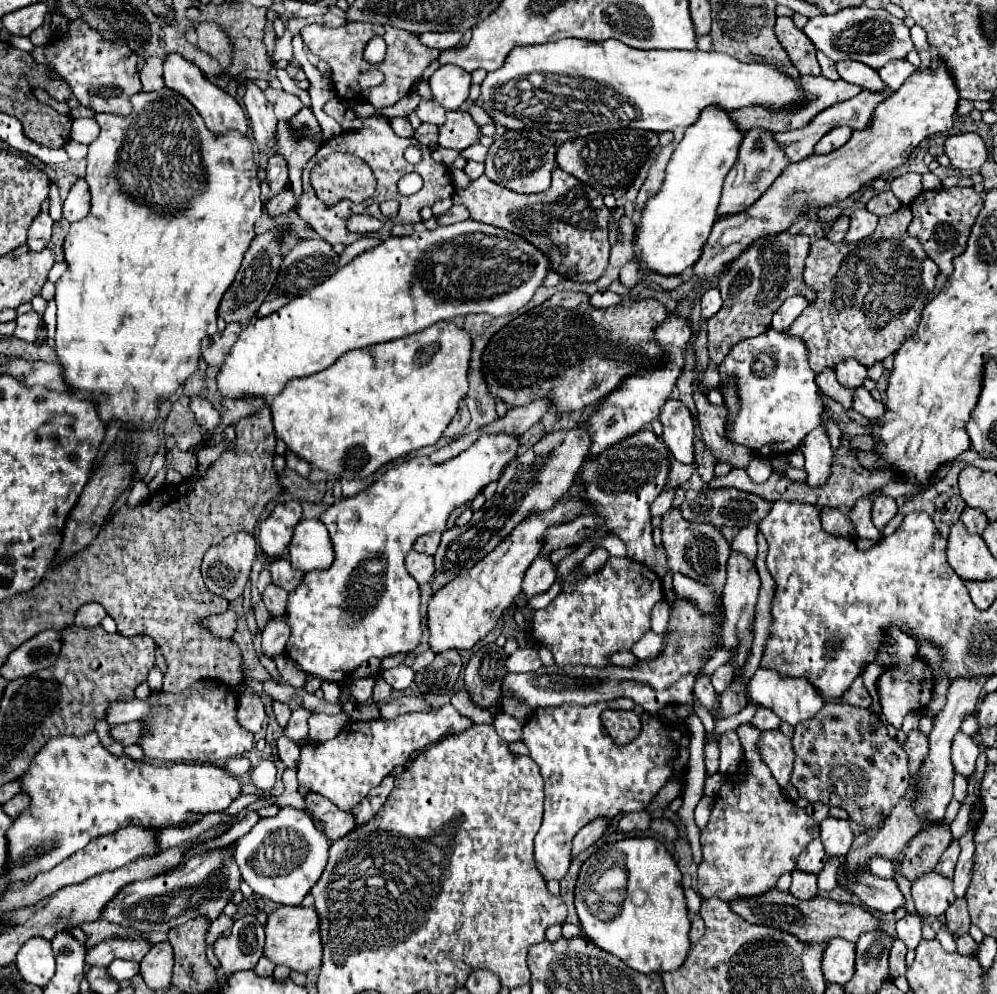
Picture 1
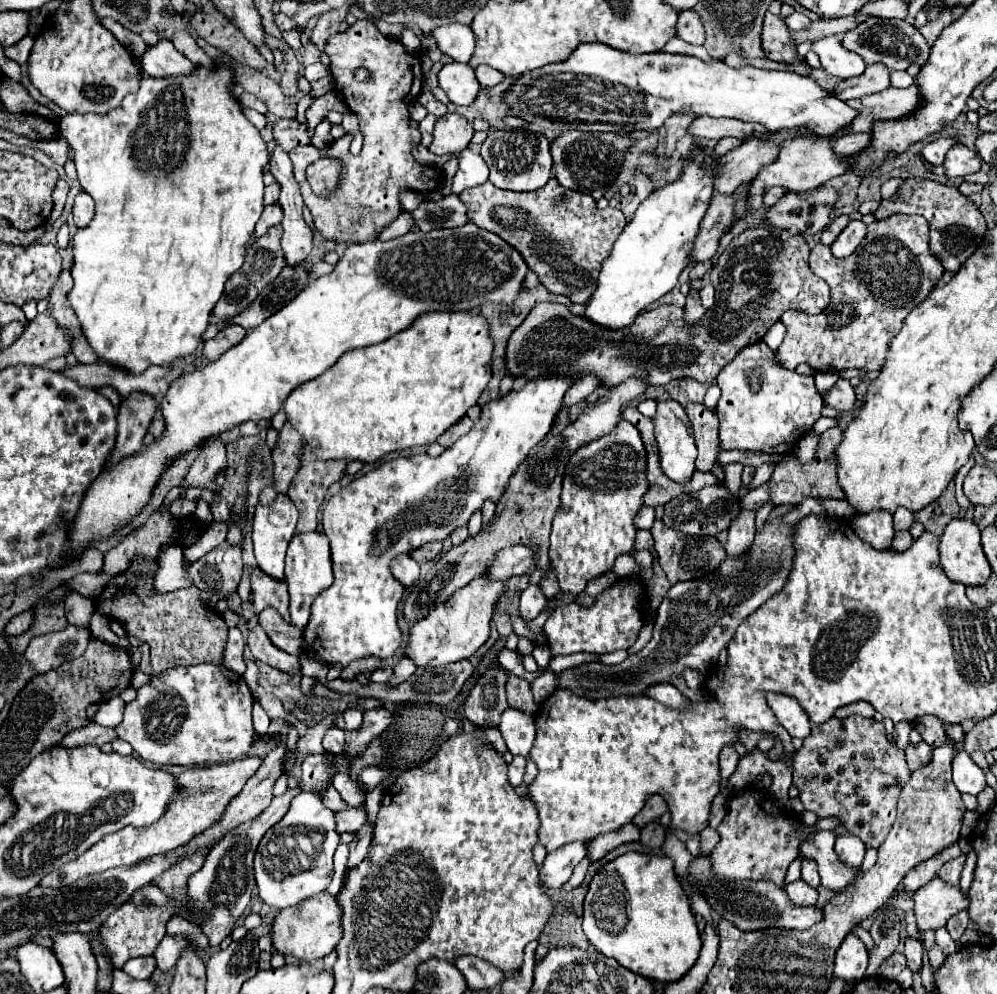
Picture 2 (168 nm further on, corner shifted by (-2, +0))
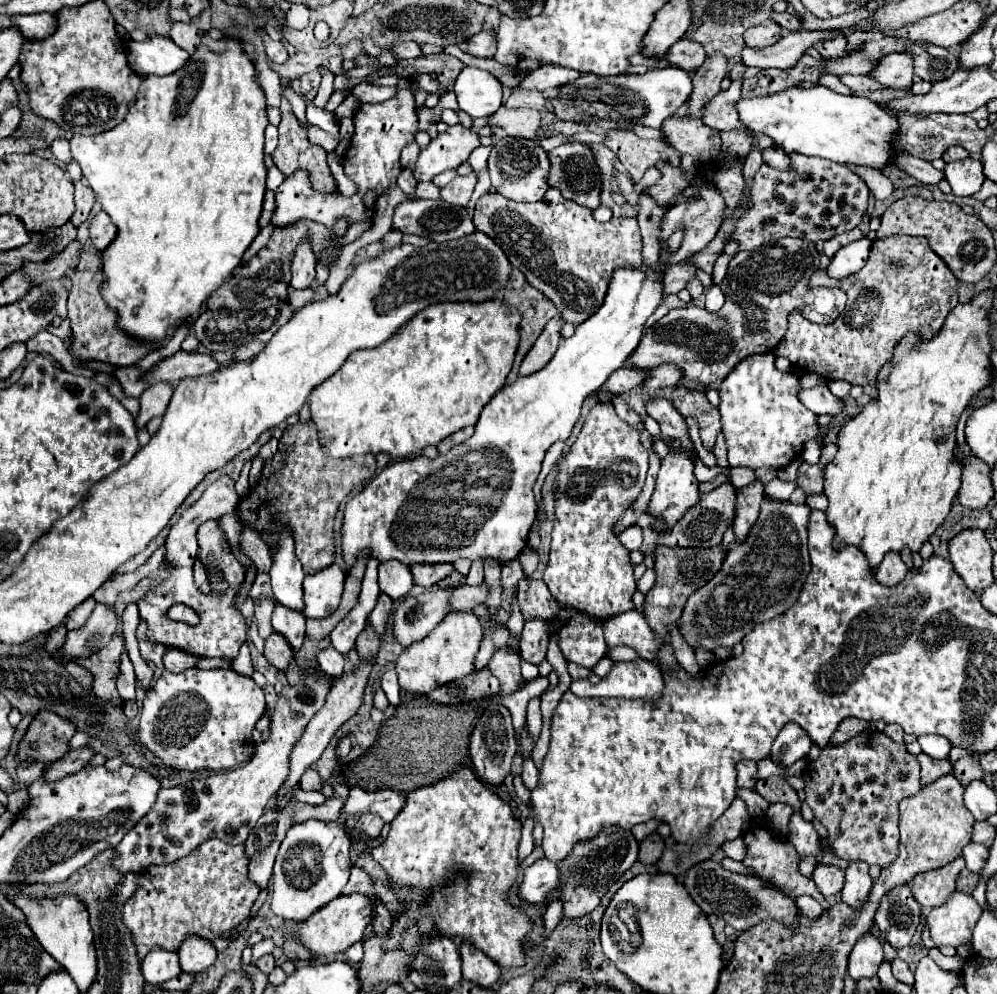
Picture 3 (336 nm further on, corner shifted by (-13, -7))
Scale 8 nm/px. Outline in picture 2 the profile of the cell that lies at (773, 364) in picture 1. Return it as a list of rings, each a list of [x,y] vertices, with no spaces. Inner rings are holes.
[[[757,342],[741,350],[733,362],[723,366],[715,382],[721,388],[715,412],[719,418],[719,446],[723,450],[737,448],[765,454],[785,454],[789,452],[789,446],[805,436],[813,422],[821,416],[823,400],[813,378],[781,368],[765,342]]]

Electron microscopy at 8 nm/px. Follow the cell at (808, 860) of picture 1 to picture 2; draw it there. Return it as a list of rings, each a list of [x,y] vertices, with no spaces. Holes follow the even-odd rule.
[[[803,858],[803,866],[801,866],[801,878],[809,884],[809,886],[813,886],[813,888],[817,888],[819,886],[819,872],[817,872],[817,864],[813,862],[813,860],[809,860],[809,858]]]

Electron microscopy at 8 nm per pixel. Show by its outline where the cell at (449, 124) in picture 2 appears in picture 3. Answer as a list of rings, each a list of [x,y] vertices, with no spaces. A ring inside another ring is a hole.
[[[452,125],[436,139],[432,139],[424,151],[420,151],[418,163],[414,167],[414,177],[418,181],[432,181],[446,169],[458,169],[478,145],[478,133],[464,125]]]

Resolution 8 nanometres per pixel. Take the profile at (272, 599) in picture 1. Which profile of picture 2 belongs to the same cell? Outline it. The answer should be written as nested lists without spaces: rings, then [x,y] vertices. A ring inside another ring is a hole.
[[[265,608],[259,614],[259,626],[265,630],[265,634],[269,636],[273,646],[277,646],[279,650],[293,654],[293,656],[301,654],[303,630],[297,630],[297,626],[283,622],[283,618],[277,614],[277,610]]]

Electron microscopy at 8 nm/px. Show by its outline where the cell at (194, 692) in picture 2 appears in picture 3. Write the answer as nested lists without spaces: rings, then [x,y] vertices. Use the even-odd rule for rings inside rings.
[[[194,667],[178,675],[164,671],[144,697],[136,737],[140,745],[144,745],[152,755],[156,755],[168,769],[176,771],[232,769],[246,765],[252,759],[254,755],[252,731],[256,721],[264,715],[264,711],[266,711],[264,691],[252,681],[252,677],[244,677],[232,669],[204,671]]]

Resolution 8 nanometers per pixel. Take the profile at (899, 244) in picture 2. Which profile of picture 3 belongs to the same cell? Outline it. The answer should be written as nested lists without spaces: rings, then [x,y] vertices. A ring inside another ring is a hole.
[[[892,235],[884,239],[876,239],[870,249],[868,263],[854,275],[844,279],[832,279],[826,269],[818,269],[810,285],[822,285],[822,287],[840,287],[848,295],[848,303],[844,313],[830,325],[816,325],[808,323],[800,313],[792,313],[788,317],[788,331],[780,345],[776,347],[774,355],[786,357],[794,367],[798,367],[802,373],[818,373],[824,379],[844,379],[852,385],[862,385],[864,393],[876,395],[878,389],[878,371],[882,369],[884,361],[892,357],[892,349],[896,347],[896,341],[904,337],[904,333],[912,329],[920,329],[920,333],[928,333],[928,329],[940,329],[944,323],[944,317],[950,313],[952,307],[958,305],[958,279],[948,269],[948,265],[930,249],[928,239],[924,237],[910,237],[910,235]]]

